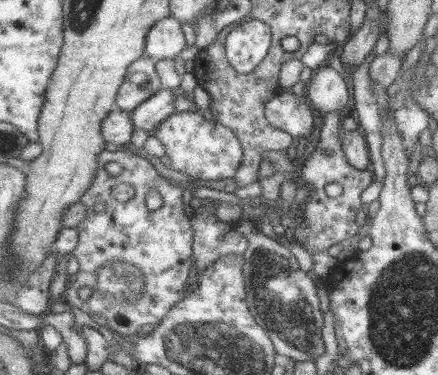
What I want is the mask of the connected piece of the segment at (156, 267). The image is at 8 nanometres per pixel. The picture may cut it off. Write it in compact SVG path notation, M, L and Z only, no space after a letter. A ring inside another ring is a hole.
M104 149L98 155L99 169L97 177L93 179L93 187L87 189L87 193L81 197L81 202L87 208L87 219L83 219L77 230L79 230L79 246L73 252L79 260L80 270L69 280L65 293L65 302L68 305L79 308L91 318L99 314L106 321L106 326L119 334L136 337L137 331L147 325L153 328L161 324L168 316L174 305L180 303L188 295L187 281L191 275L191 267L194 260L194 229L192 219L187 217L183 203L183 189L179 185L165 181L151 164L149 159L141 157L131 150L107 151ZM107 163L119 163L123 170L115 177L107 173ZM119 183L132 185L136 194L126 203L117 201L113 197L113 189ZM157 190L164 200L164 204L156 211L147 207L147 195L149 191ZM99 202L105 203L105 211L97 215L95 205ZM89 287L93 295L88 300L79 298L79 289Z

